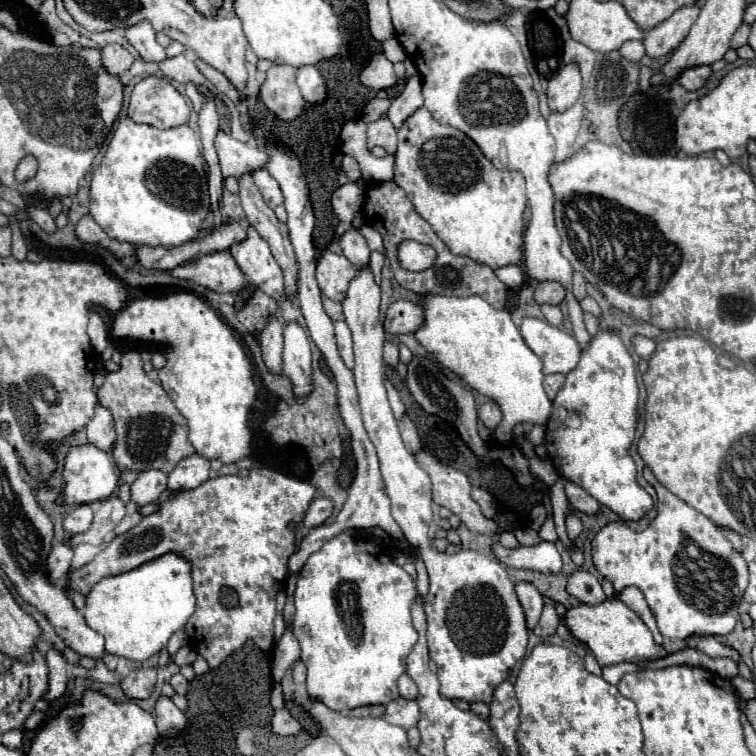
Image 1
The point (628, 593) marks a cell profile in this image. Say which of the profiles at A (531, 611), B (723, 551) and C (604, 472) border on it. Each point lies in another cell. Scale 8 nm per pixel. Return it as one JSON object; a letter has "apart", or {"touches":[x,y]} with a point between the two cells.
{"A":"apart","B":{"touches":[648,606]},"C":"apart"}

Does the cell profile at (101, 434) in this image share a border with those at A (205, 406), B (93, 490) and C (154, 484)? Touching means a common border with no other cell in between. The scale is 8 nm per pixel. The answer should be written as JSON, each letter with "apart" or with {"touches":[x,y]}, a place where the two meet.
{"A":"apart","B":{"touches":[97,446]},"C":"apart"}

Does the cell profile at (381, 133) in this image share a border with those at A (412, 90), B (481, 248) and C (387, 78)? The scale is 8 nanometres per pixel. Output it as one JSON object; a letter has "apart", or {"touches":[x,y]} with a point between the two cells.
{"A":{"touches":[391,122]},"B":{"touches":[397,141]},"C":"apart"}

